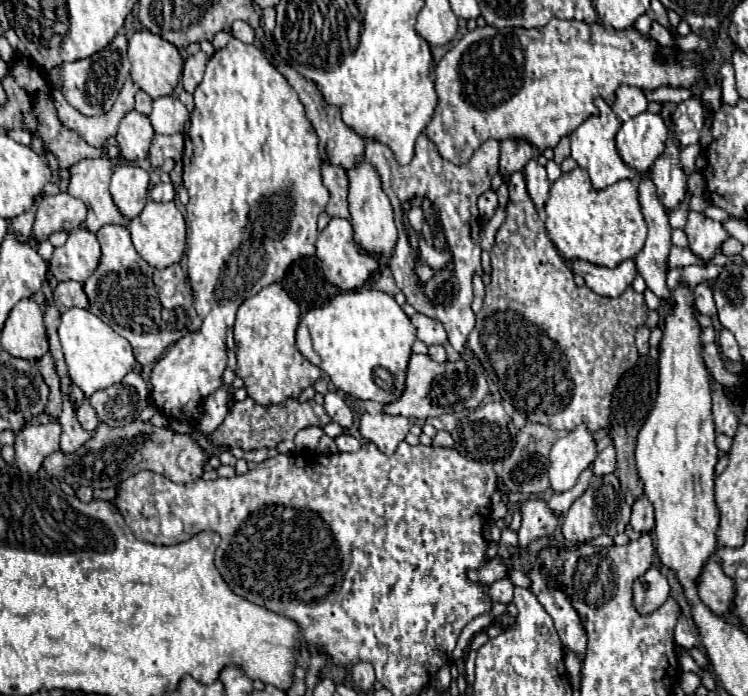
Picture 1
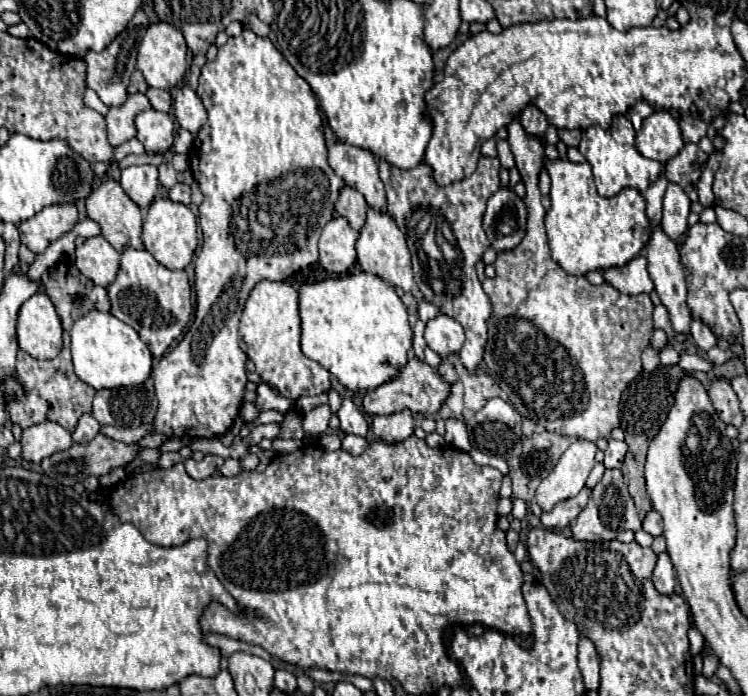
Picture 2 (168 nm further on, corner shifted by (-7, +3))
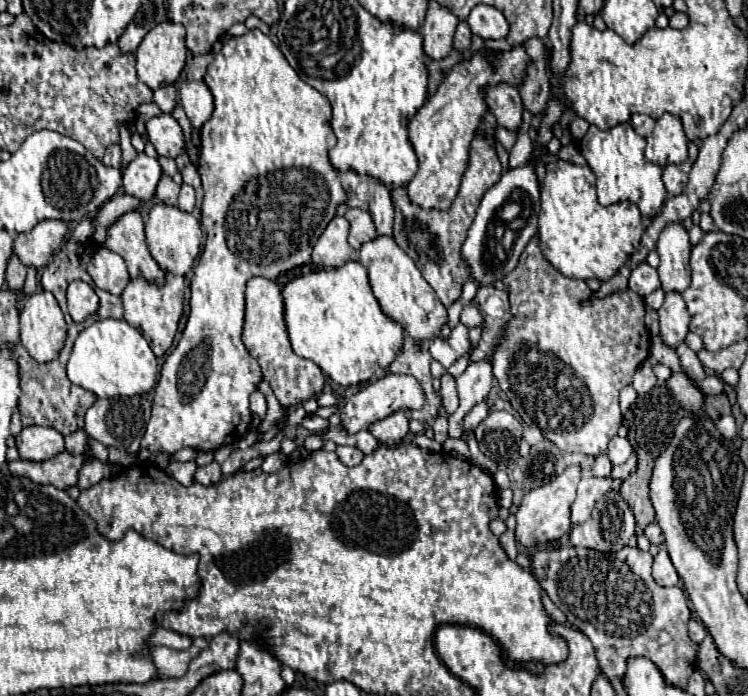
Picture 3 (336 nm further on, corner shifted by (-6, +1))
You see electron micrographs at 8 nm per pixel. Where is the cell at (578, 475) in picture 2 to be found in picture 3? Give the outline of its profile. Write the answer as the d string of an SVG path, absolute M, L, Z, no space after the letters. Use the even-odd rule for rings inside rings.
M578 467L566 469L562 475L558 475L550 485L544 485L540 489L532 489L524 495L518 513L516 513L516 541L524 547L544 547L552 541L558 541L562 535L566 535L572 529L570 521L570 507L576 499L576 485L582 477L582 471Z

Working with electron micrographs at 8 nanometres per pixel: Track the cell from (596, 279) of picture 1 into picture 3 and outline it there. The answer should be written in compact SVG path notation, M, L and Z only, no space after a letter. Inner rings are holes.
M648 263L638 265L638 267L632 271L632 275L630 275L628 287L630 287L634 293L638 293L640 297L648 297L652 291L656 291L656 289L660 287L656 269L650 267Z

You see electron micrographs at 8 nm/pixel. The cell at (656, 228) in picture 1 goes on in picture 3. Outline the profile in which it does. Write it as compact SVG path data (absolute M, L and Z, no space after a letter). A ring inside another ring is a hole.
M668 293L658 315L660 315L660 337L664 345L676 349L684 341L690 325L690 315L686 313L686 303L682 301L682 295Z

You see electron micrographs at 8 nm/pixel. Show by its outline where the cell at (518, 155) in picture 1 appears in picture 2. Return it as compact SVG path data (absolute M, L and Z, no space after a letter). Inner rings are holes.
M525 107L519 121L521 121L525 133L529 137L535 137L535 139L541 139L547 131L547 125L549 125L547 119L543 119L543 113L537 107Z

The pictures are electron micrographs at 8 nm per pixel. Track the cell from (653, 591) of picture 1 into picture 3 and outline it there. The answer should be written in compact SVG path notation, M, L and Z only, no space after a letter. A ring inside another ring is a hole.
M664 545L660 547L660 553L654 557L654 571L652 571L652 575L658 581L658 585L664 585L664 587L676 585L678 579L680 579Z

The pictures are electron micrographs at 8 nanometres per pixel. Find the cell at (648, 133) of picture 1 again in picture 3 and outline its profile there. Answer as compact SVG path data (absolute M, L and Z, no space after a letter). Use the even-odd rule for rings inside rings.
M664 113L656 119L656 127L646 143L646 159L660 167L666 167L668 163L678 165L688 159L688 137L682 121L672 113Z

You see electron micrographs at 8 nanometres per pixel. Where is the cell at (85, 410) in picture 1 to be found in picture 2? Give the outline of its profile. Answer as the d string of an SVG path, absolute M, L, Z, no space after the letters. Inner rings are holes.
M85 413L79 419L79 423L77 423L75 431L73 431L73 441L75 443L87 443L87 441L91 441L99 433L99 427L101 427L99 421L91 413Z

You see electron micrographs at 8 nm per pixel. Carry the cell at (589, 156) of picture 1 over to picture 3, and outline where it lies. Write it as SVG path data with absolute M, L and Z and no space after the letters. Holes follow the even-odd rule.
M620 123L608 131L590 125L588 133L580 139L580 151L596 175L598 203L612 205L618 201L632 201L644 217L656 217L666 201L666 187L662 183L662 167L644 159L646 141L632 129L630 123Z

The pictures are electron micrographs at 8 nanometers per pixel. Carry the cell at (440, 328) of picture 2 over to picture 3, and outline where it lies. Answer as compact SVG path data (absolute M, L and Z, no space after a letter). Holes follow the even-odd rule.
M458 323L446 341L442 337L434 337L434 341L430 341L432 359L440 361L444 365L444 369L448 369L454 361L458 361L460 357L464 357L466 353L472 351L468 333L470 333L470 329L462 323Z

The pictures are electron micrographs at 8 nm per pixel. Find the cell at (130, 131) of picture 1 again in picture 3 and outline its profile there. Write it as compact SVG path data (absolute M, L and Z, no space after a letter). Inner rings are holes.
M164 113L162 117L150 119L146 123L146 131L148 131L148 137L150 137L152 145L156 147L158 155L176 159L178 155L182 155L186 151L184 131L172 115Z

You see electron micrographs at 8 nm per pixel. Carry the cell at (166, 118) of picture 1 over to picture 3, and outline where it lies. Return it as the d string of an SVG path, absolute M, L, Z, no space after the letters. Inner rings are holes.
M184 81L180 85L180 103L194 127L202 127L214 113L212 93L204 81Z

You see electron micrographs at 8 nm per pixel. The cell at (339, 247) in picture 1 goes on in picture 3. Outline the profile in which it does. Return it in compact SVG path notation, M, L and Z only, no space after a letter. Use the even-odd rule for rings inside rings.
M334 217L316 241L312 249L312 261L322 269L330 269L344 265L352 257L350 253L352 249L348 245L348 221L344 217Z

